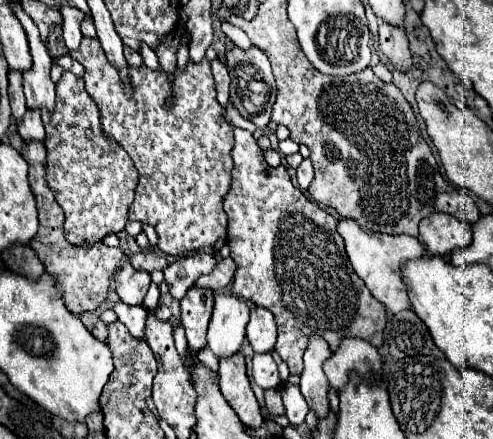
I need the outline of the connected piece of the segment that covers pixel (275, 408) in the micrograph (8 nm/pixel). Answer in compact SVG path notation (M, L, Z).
M266 390L264 396L266 396L266 410L268 410L270 414L274 414L274 416L284 416L284 414L286 414L278 390Z

